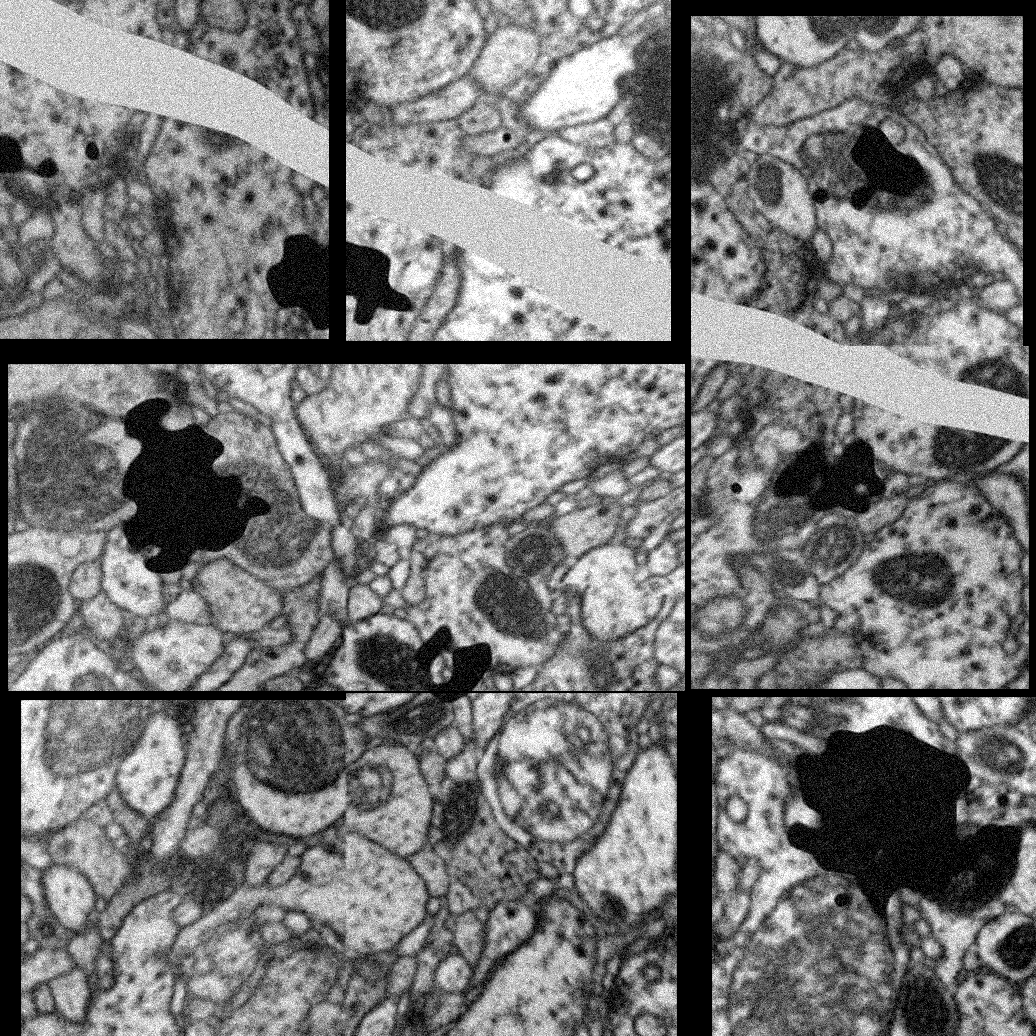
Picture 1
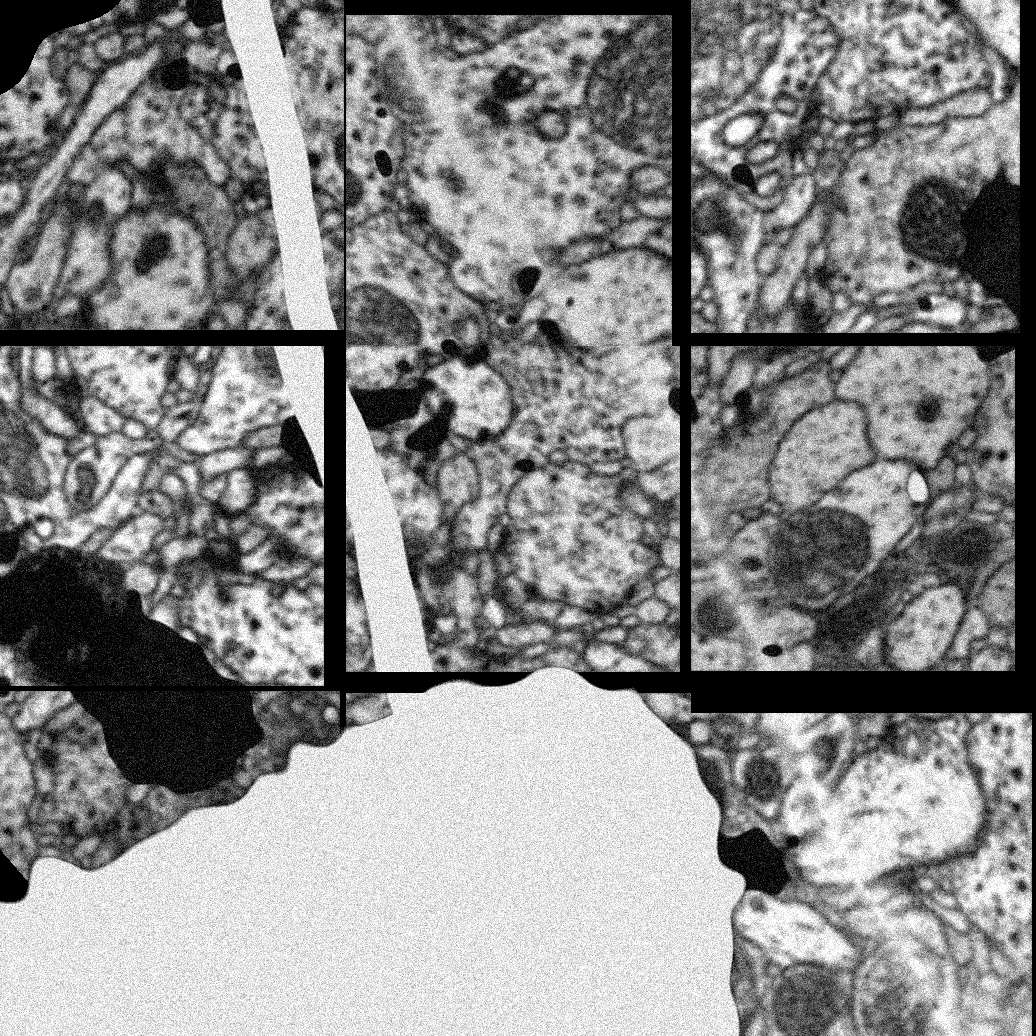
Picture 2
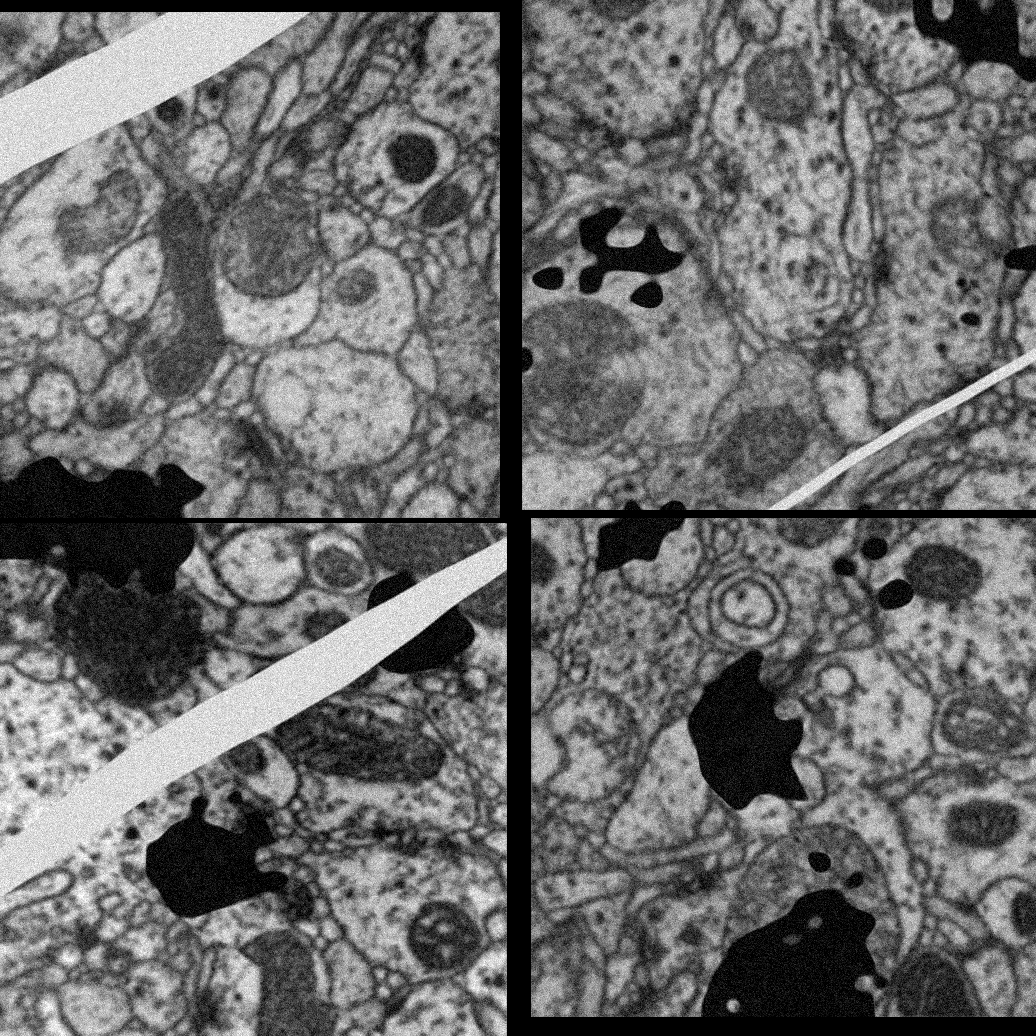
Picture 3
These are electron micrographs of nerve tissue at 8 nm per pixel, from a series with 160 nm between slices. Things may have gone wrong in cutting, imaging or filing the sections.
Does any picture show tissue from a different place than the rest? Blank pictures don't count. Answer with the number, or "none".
none

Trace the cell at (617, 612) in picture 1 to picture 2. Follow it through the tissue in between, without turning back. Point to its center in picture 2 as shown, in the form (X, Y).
(473, 396)

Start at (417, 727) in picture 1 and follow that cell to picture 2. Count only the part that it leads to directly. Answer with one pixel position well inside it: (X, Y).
(661, 484)

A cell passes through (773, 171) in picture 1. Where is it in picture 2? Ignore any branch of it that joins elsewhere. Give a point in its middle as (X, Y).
(88, 477)

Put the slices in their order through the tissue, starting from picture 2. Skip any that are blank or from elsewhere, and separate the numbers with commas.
2, 3, 1

